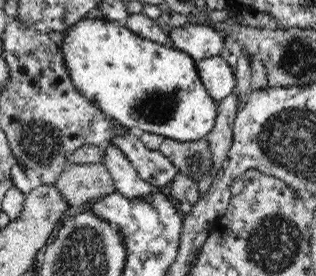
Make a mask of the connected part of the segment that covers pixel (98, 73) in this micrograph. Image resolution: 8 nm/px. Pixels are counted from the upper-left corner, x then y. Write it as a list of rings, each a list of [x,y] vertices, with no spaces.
[[[105,16],[79,17],[75,23],[67,25],[62,33],[59,50],[63,52],[64,66],[71,78],[71,84],[107,118],[117,120],[121,126],[137,133],[151,132],[180,142],[205,139],[213,129],[218,114],[218,102],[205,90],[195,68],[196,61],[188,53],[137,35],[124,24],[110,21]]]

